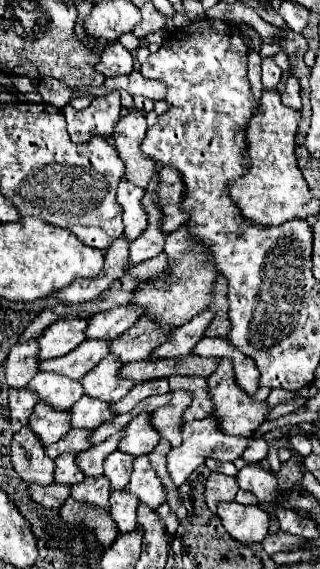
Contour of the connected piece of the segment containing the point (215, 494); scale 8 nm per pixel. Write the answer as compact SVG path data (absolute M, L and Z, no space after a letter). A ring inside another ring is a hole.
M211 472L207 478L207 488L205 488L205 500L211 512L217 510L217 500L235 500L235 494L239 490L239 484L235 476L225 476L219 472Z

